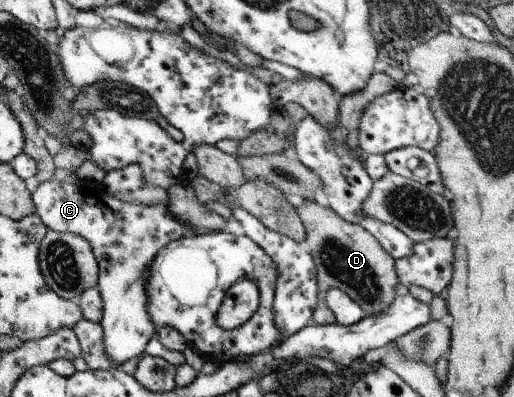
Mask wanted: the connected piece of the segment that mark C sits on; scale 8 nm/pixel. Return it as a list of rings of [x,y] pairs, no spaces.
[[[76,179],[72,183],[50,180],[39,183],[36,190],[31,193],[35,215],[47,227],[55,232],[70,232],[74,235],[87,239],[97,261],[98,275],[97,284],[94,286],[99,291],[101,297],[102,317],[98,322],[103,331],[103,348],[108,357],[119,367],[130,357],[140,357],[144,353],[146,342],[153,336],[153,321],[147,310],[147,295],[145,285],[149,277],[149,265],[165,245],[172,240],[192,235],[194,230],[190,230],[186,222],[178,221],[166,211],[163,203],[154,205],[144,205],[128,203],[112,196],[100,184],[90,180]]]

